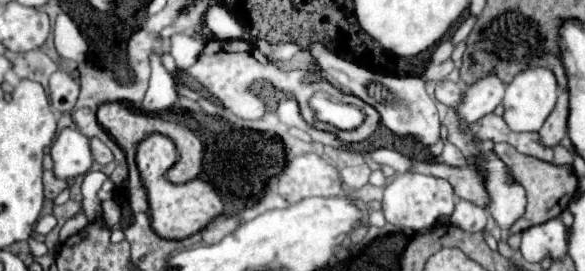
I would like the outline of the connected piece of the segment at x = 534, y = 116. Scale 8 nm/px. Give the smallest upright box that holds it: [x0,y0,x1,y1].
[503,66,559,132]

